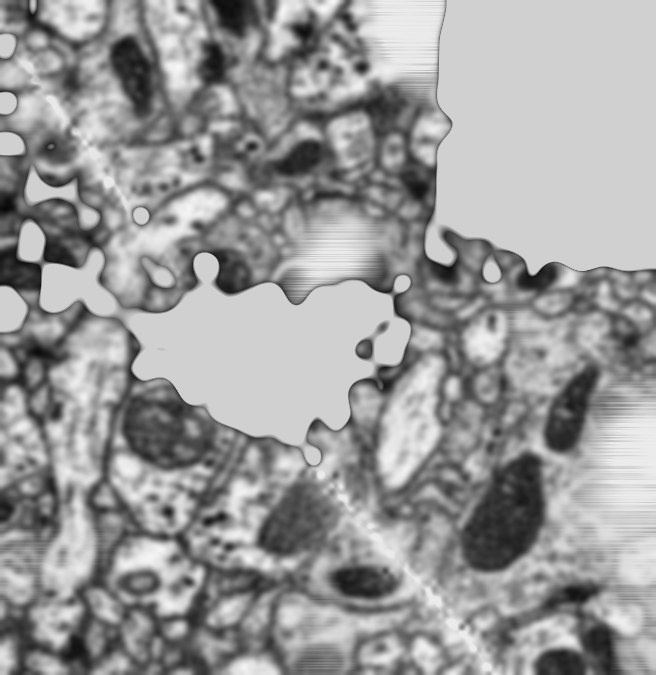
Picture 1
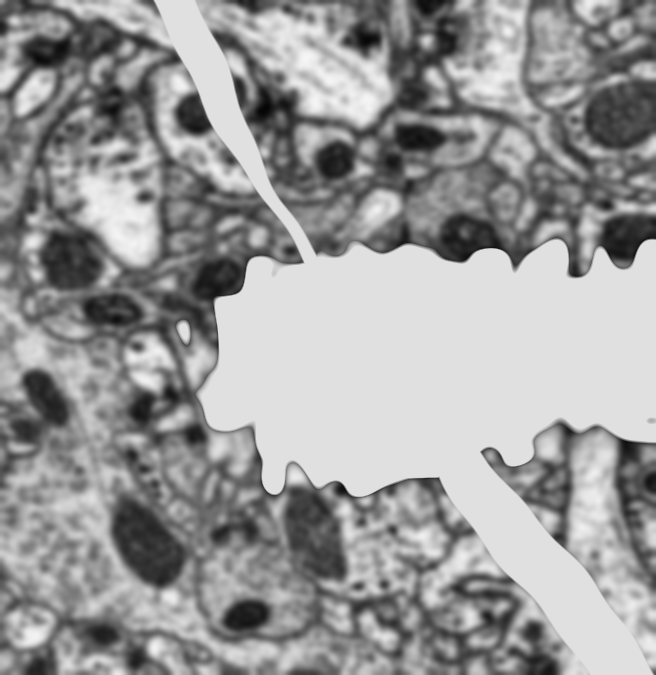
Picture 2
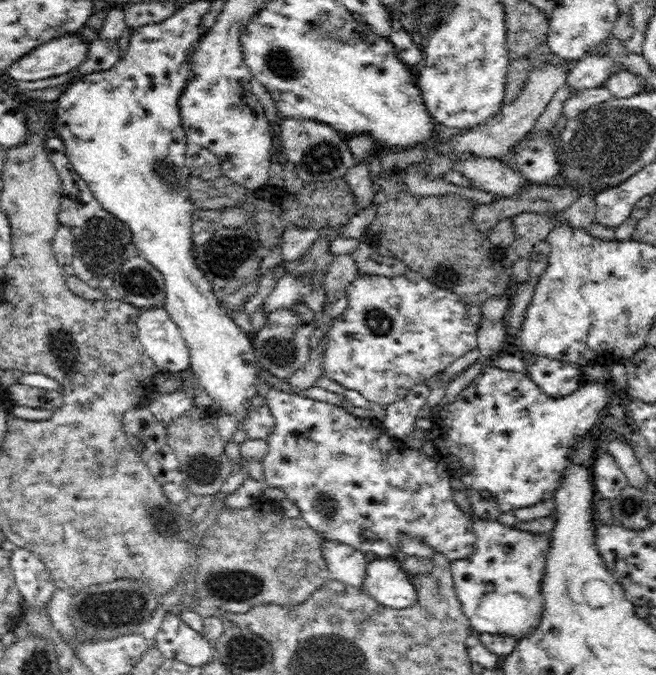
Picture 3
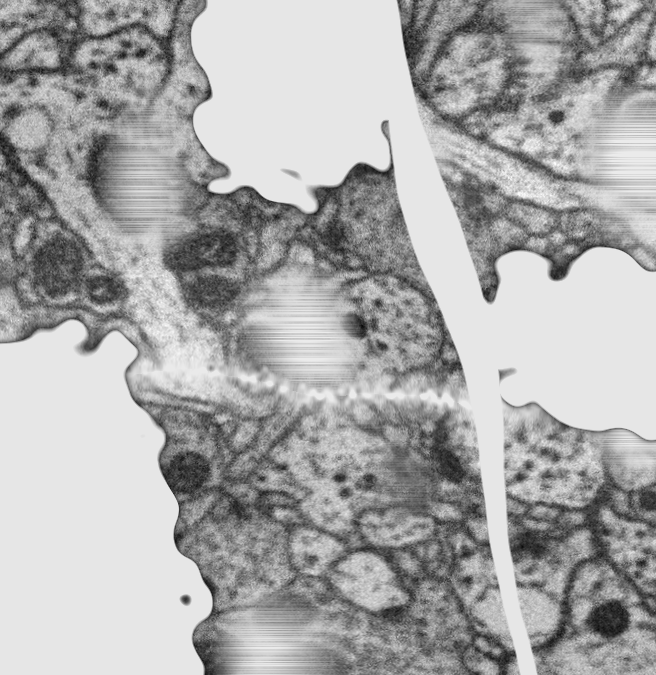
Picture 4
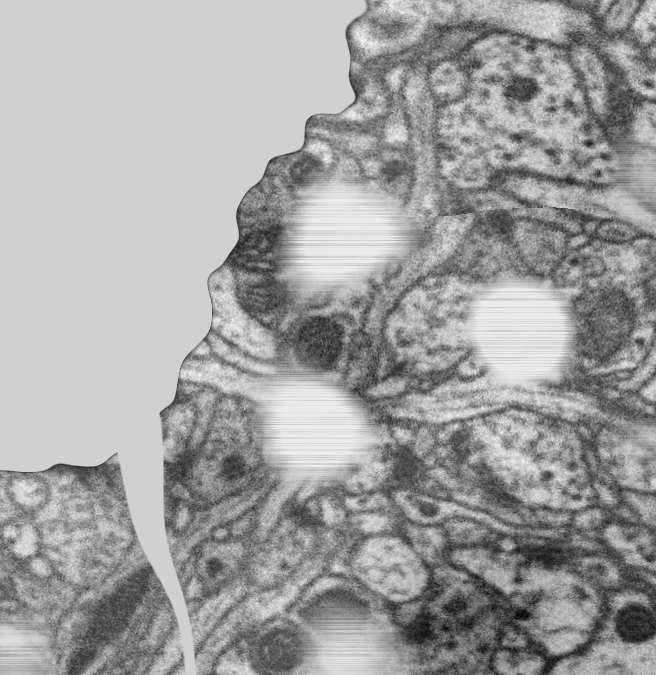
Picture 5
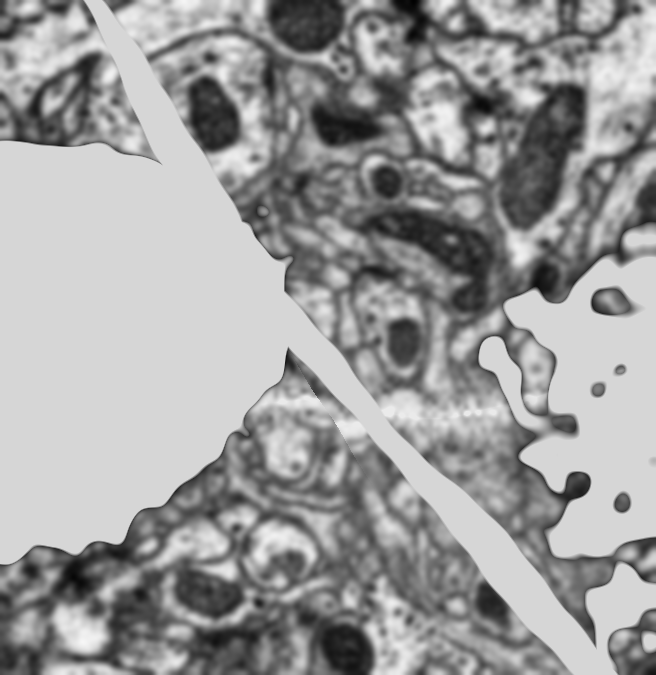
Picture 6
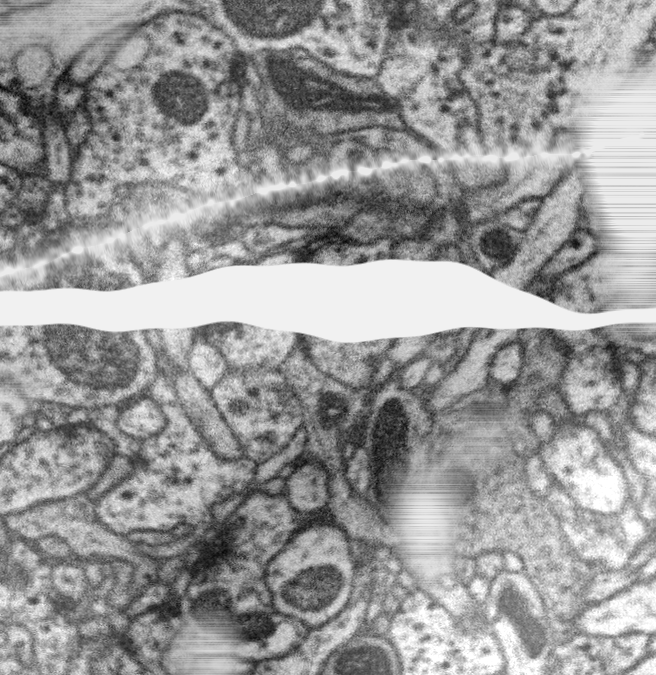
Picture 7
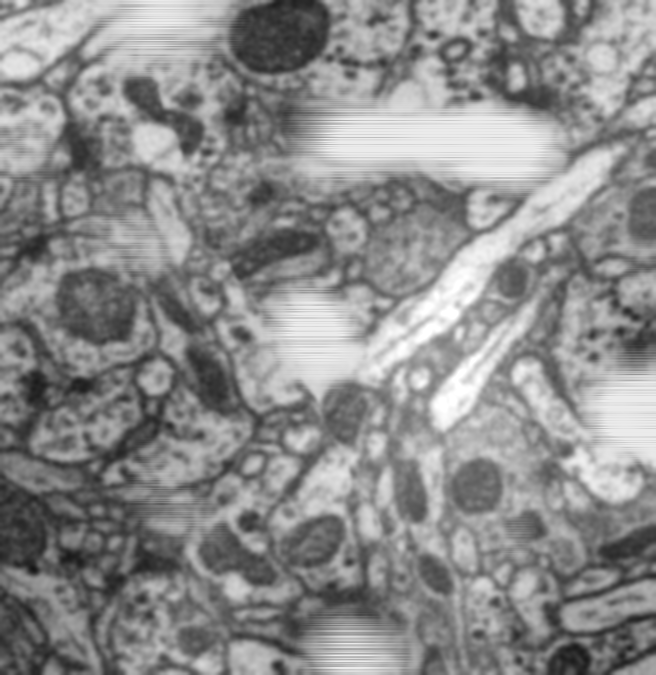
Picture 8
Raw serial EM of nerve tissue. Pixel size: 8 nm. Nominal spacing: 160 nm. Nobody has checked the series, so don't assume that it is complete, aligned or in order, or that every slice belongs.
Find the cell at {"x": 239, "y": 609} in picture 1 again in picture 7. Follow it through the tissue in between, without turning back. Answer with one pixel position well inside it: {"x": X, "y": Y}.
{"x": 311, "y": 579}

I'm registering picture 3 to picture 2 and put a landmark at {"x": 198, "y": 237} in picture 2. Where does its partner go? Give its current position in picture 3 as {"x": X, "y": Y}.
{"x": 204, "y": 216}

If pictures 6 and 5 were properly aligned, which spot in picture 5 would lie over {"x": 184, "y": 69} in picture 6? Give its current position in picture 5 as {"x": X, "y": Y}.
{"x": 527, "y": 67}

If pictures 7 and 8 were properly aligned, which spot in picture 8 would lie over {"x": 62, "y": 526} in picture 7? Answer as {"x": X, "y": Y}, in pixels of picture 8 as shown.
{"x": 64, "y": 487}

